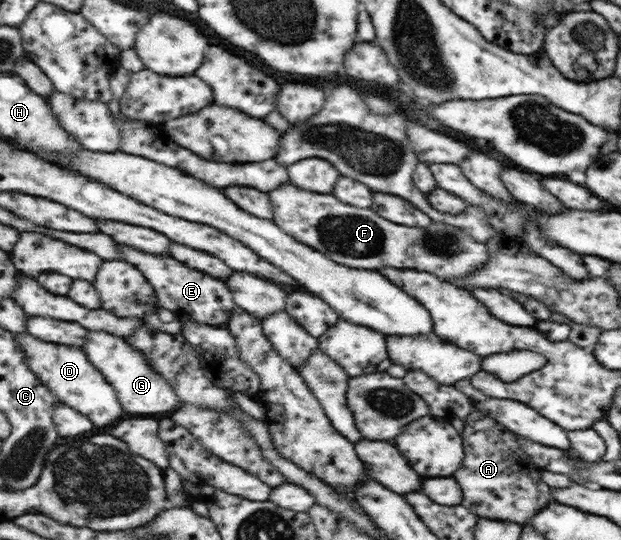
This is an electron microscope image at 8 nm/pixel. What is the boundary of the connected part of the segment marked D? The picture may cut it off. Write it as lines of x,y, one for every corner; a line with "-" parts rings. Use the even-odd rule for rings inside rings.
30,332
16,333
21,345
25,346
32,369
39,375
40,380
60,396
63,403
90,417
96,426
102,430
114,427
127,417
118,391
111,385
106,375
100,371
82,348
57,345
34,337

